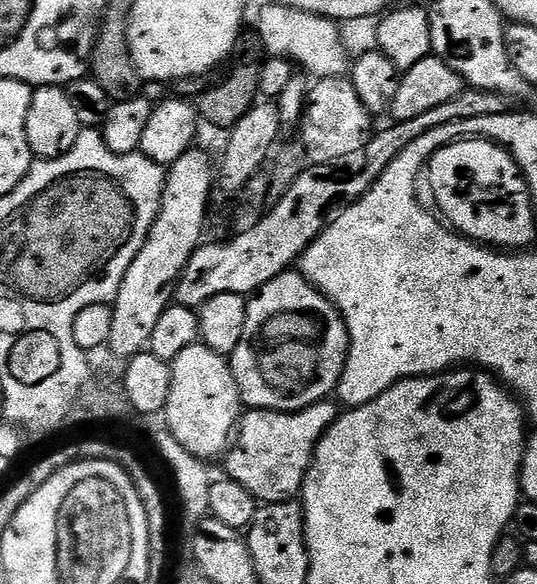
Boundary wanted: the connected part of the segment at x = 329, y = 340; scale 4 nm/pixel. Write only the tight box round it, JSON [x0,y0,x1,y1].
[230,269,348,411]

